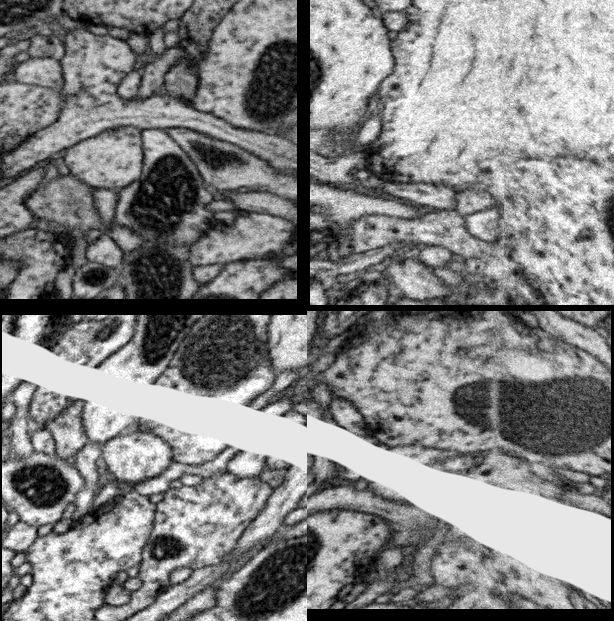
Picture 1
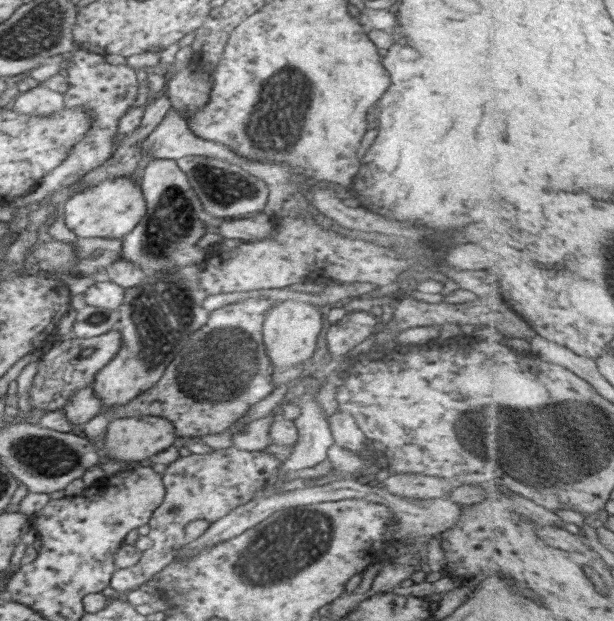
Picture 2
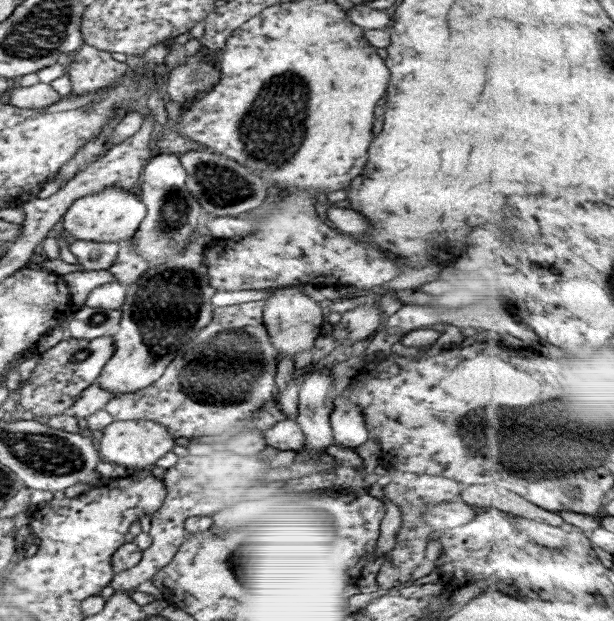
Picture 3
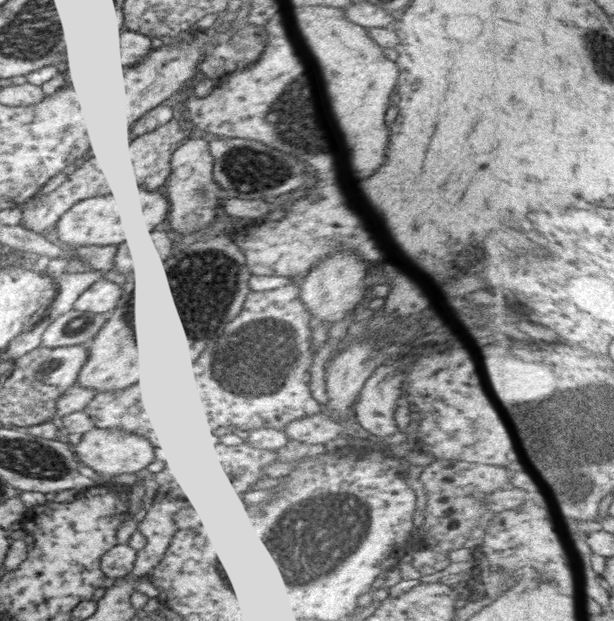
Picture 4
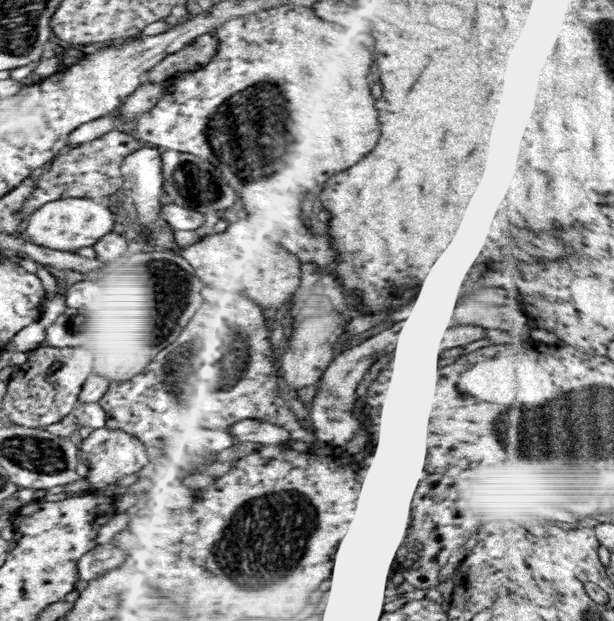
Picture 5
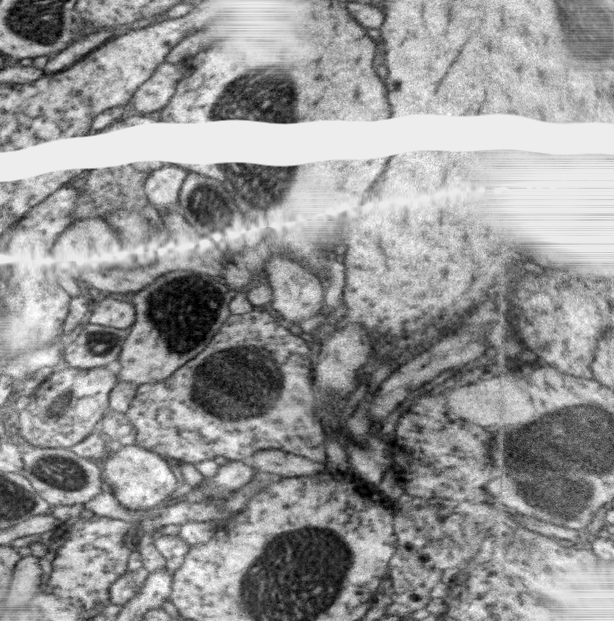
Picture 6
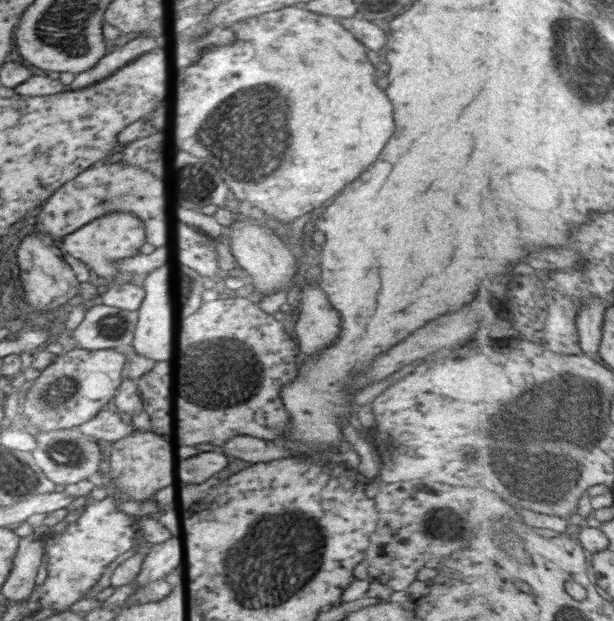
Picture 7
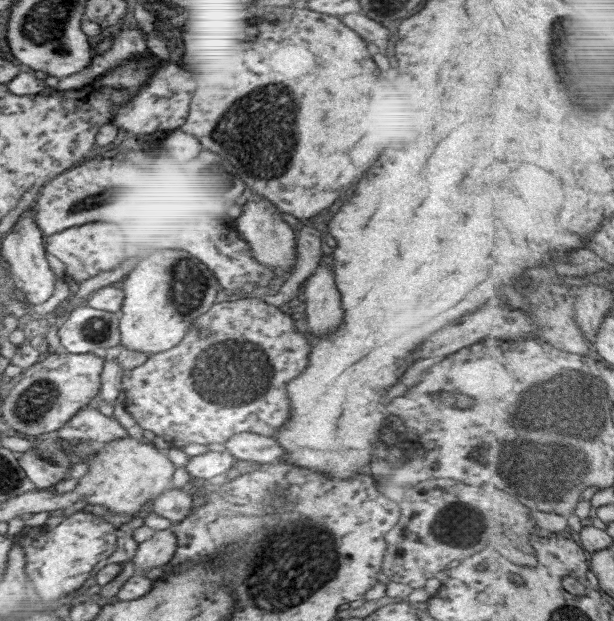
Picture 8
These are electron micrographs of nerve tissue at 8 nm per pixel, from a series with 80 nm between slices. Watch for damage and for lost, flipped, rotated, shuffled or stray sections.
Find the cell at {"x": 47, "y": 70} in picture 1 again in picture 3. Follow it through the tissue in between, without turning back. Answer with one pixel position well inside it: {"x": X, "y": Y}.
{"x": 37, "y": 96}

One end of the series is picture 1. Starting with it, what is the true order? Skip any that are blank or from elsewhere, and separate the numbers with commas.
1, 2, 3, 4, 5, 6, 7, 8

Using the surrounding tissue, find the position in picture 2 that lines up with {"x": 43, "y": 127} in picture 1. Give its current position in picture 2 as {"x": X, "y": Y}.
{"x": 43, "y": 168}

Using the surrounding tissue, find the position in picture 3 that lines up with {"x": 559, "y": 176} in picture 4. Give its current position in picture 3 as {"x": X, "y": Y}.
{"x": 558, "y": 174}

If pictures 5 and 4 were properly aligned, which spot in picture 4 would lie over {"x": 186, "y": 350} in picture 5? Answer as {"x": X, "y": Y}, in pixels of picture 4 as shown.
{"x": 236, "y": 337}

